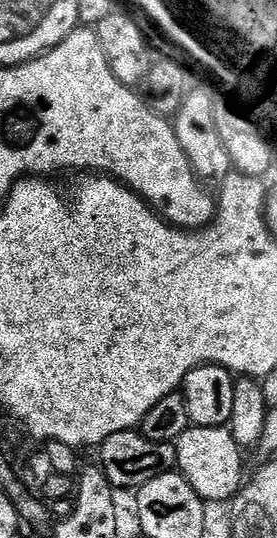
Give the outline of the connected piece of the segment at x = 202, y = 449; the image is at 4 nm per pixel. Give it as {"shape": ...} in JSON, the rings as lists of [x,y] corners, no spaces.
{"shape":[[[192,425],[174,442],[176,447],[176,469],[194,487],[194,491],[202,500],[227,501],[240,492],[245,480],[244,457],[242,446],[236,442],[232,430],[218,427],[198,427]]]}

